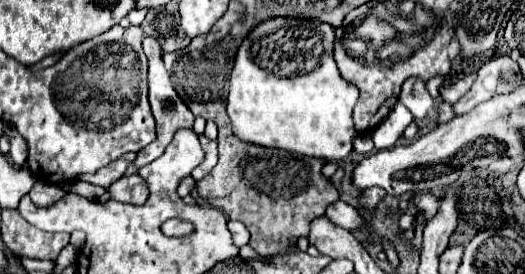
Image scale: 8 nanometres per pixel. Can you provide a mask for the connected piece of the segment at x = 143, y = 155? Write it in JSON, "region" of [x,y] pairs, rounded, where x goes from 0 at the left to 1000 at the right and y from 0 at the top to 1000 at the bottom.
{"region":[[[278,135],[274,142],[274,193],[282,208],[282,361],[286,383],[290,383],[293,434],[297,434],[297,515],[290,515],[282,536],[263,551],[263,573],[255,588],[259,609],[274,609],[278,595],[305,573],[312,558],[312,544],[320,536],[320,522],[328,515],[328,493],[347,464],[366,464],[366,449],[370,449],[370,420],[362,412],[354,376],[339,354],[339,339],[331,332],[331,318],[324,303],[324,274],[320,274],[316,245],[309,237],[309,172],[301,164],[297,135]]]}

